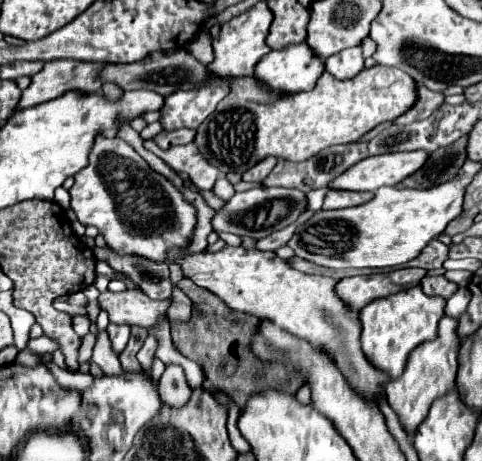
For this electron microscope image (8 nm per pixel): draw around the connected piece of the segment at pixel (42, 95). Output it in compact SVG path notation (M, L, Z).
M74 60L48 62L36 76L32 76L32 84L22 92L18 108L30 108L54 100L66 90L102 92L102 80L100 80L102 66L106 64L74 62Z

